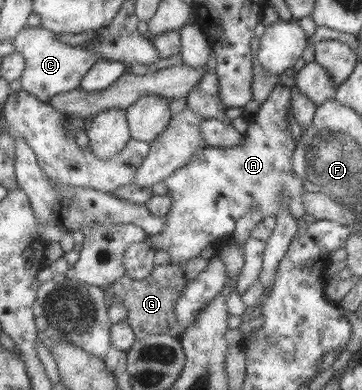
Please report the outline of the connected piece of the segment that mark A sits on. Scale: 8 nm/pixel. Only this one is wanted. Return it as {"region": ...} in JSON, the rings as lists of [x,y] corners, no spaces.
{"region":[[[276,83],[269,97],[259,104],[258,111],[250,117],[240,146],[206,146],[165,180],[167,195],[172,201],[166,216],[168,224],[162,232],[150,234],[150,242],[155,250],[168,253],[171,265],[181,268],[183,262],[194,260],[202,248],[211,246],[212,240],[230,236],[235,222],[251,208],[257,208],[263,218],[274,218],[279,208],[279,194],[285,196],[285,208],[292,218],[300,221],[304,216],[304,190],[291,169],[295,141],[284,121],[290,99],[290,89]]]}

